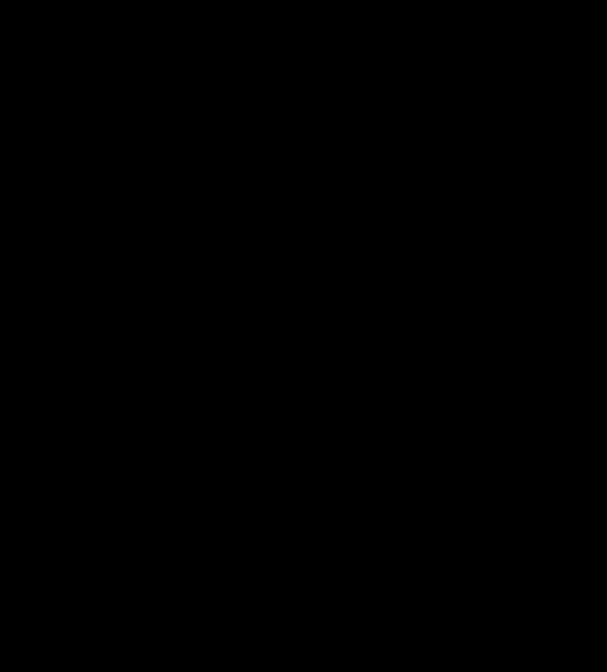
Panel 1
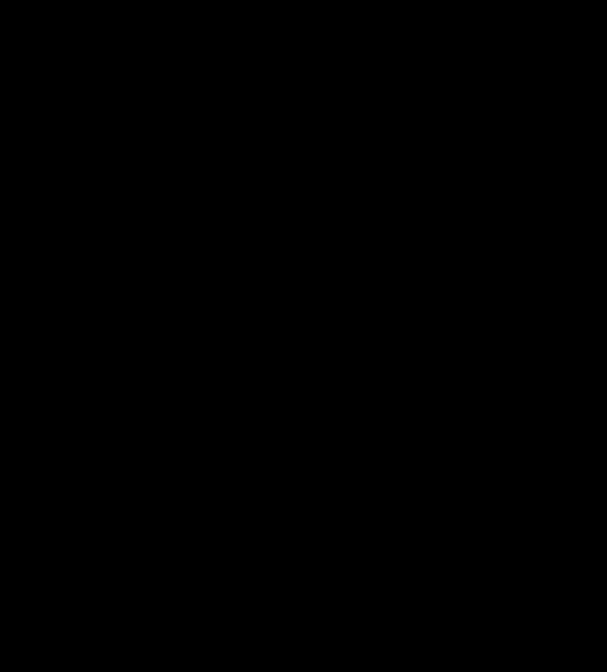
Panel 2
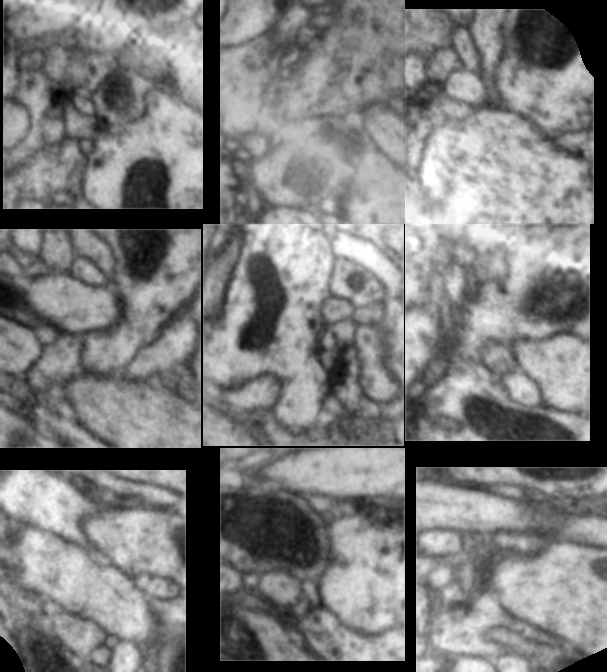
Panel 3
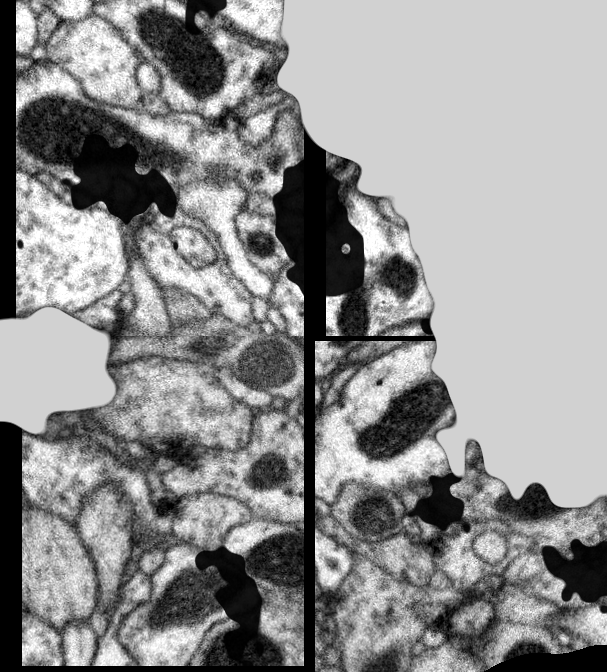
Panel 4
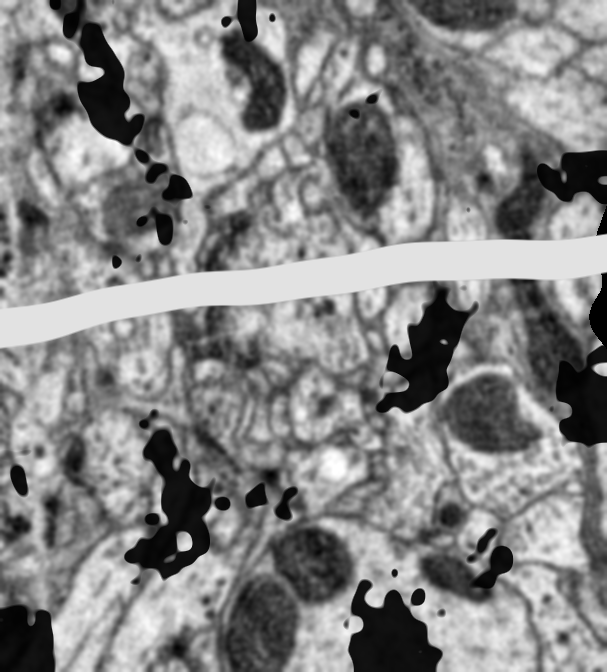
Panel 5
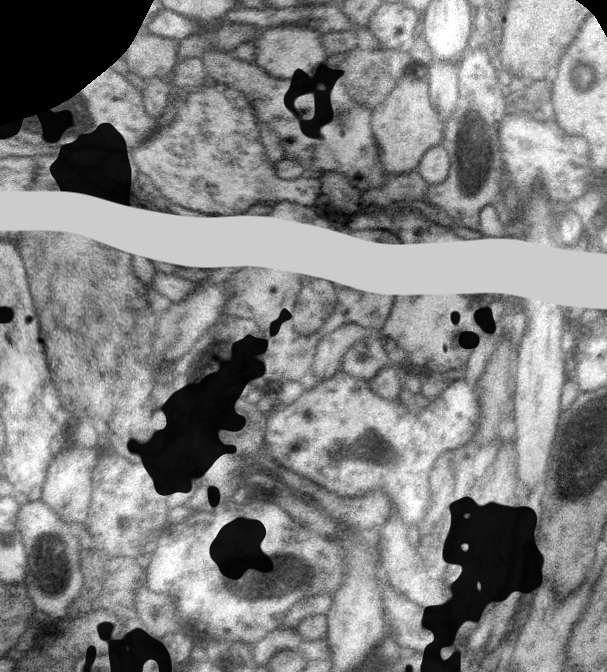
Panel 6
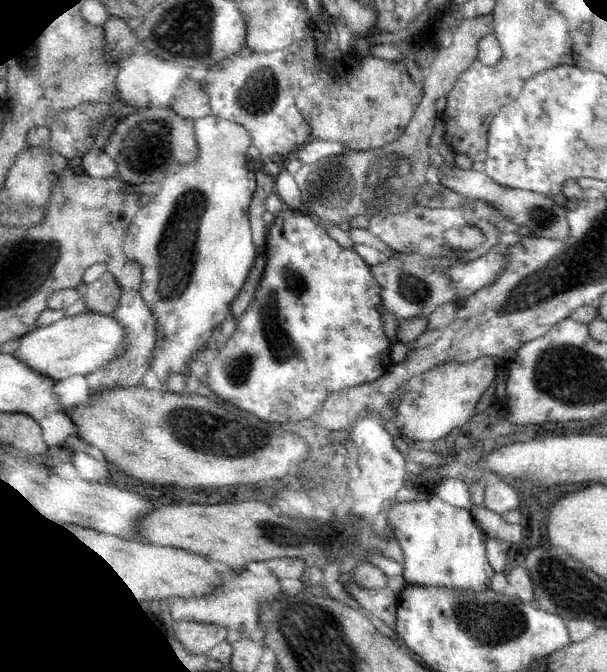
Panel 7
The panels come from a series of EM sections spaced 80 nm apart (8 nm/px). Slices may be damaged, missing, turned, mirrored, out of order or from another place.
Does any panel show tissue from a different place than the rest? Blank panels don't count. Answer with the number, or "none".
5

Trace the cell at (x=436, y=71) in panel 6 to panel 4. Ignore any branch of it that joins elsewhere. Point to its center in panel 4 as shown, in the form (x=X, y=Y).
(x=68, y=2)

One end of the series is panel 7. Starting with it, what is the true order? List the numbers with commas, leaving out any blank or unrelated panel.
7, 4, 3, 6

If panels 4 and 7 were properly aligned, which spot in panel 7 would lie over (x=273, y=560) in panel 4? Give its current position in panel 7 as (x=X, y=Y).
(x=192, y=20)

